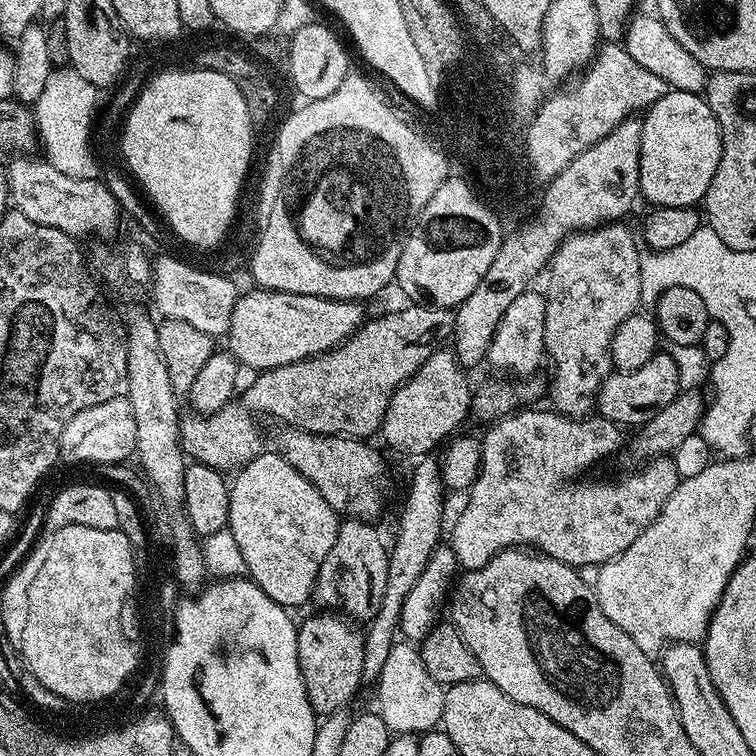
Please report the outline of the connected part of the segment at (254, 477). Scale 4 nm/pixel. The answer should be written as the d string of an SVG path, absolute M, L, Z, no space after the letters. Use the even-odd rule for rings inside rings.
M274 450L261 451L249 464L243 465L235 476L236 481L233 479L228 489L228 528L242 549L242 558L246 558L248 576L267 596L274 598L274 602L295 610L299 604L313 599L318 570L326 554L330 554L330 546L334 546L334 538L340 529L338 514L326 502L326 498L318 494L316 487Z

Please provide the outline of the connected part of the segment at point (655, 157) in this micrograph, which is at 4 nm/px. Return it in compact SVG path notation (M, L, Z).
M669 90L658 102L654 102L643 113L642 140L640 146L640 196L649 200L649 205L686 206L691 208L703 201L706 190L710 190L710 178L718 170L722 158L722 134L718 118L710 110L707 99L695 92Z

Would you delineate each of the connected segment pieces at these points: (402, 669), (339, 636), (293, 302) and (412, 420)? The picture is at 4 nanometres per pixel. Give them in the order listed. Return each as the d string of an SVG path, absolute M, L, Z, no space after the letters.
M398 642L394 645L382 666L382 674L374 682L374 688L376 688L374 708L375 711L379 712L382 722L386 722L389 733L419 734L428 732L441 723L445 685L434 682L434 678L430 678L430 673L426 671L426 662L422 662L422 654L415 643L404 644L404 642Z
M320 615L324 616L308 616L304 621L302 619L299 621L296 641L298 642L298 666L306 688L306 698L312 709L321 717L325 717L332 712L347 709L349 707L347 704L355 698L360 684L365 681L362 674L364 632L356 629L359 627L355 623L345 622L335 615Z
M256 288L245 294L237 295L232 314L228 317L226 333L227 351L232 353L237 365L255 370L277 368L293 364L299 360L307 360L309 356L318 356L322 352L330 352L339 348L344 341L349 340L360 325L366 320L363 303L354 300L331 300L325 296L310 294L290 294L289 292L269 292L267 288Z
M438 350L434 354L430 354L430 358L426 358L426 362L422 362L422 366L418 366L418 370L414 375L403 384L399 390L397 390L390 398L390 406L386 406L386 414L384 415L384 421L380 424L379 435L384 436L384 440L393 448L396 452L405 452L406 455L412 456L411 458L423 458L429 454L435 453L437 449L441 447L457 431L456 428L464 419L469 419L470 409L472 406L472 397L474 395L473 389L468 389L468 380L466 377L466 369L456 361L456 354L451 350Z

